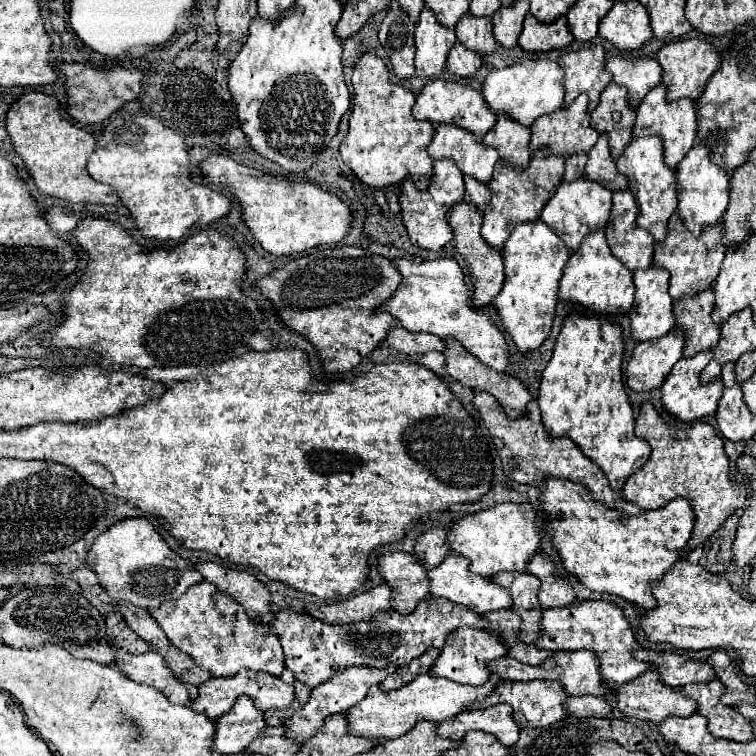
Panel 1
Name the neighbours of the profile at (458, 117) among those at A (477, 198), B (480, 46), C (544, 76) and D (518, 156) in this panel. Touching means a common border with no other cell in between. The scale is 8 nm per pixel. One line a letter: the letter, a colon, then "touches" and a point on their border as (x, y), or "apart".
A: apart
B: apart
C: touches (487, 104)
D: touches (490, 130)

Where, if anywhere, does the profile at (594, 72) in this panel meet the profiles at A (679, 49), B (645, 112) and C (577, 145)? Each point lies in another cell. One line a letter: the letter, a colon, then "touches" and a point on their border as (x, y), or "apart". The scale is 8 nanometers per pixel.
A: apart
B: apart
C: touches (586, 104)

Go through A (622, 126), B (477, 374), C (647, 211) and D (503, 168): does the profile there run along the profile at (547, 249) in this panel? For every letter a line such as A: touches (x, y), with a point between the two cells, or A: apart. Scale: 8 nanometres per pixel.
A: apart
B: apart
C: apart
D: touches (512, 230)

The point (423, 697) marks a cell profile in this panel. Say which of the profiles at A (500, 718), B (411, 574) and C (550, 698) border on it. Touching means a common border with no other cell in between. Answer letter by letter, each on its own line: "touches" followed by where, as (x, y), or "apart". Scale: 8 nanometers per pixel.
A: touches (453, 717)
B: apart
C: touches (491, 692)

